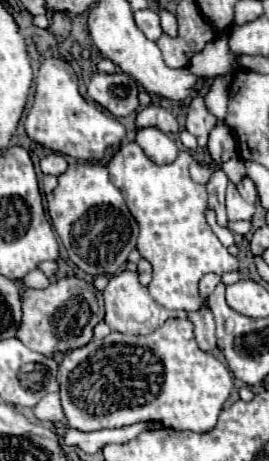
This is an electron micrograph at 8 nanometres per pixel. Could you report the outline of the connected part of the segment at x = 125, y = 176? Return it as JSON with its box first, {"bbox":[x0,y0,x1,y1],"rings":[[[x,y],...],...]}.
{"bbox":[108,143,238,311],"rings":[[[122,143],[108,163],[112,183],[122,191],[130,213],[138,221],[138,251],[154,269],[148,291],[162,307],[176,311],[196,311],[200,307],[198,281],[202,275],[238,269],[238,259],[228,253],[206,221],[206,187],[190,179],[190,159],[192,155],[182,151],[174,163],[156,165],[136,143]]]}

